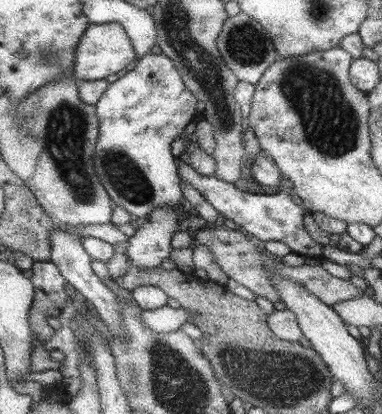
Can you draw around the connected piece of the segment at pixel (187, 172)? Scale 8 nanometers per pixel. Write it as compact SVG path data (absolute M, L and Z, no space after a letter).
M182 161L179 166L179 176L196 188L198 192L201 192L206 202L218 210L218 214L233 220L237 229L245 232L258 244L262 245L268 240L276 240L288 247L292 253L314 258L323 256L323 245L314 241L304 227L306 210L295 197L284 193L284 191L274 194L244 192L244 190L238 190L233 183L218 180L214 175L202 176L190 164Z

